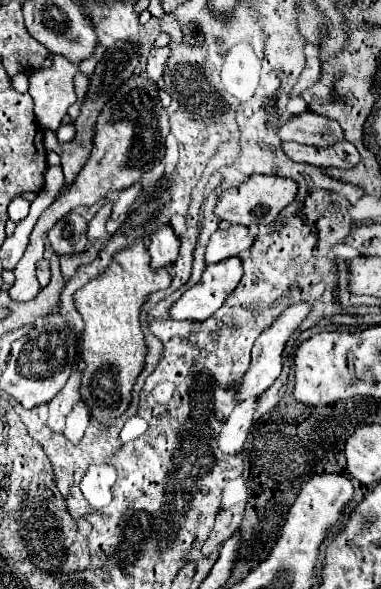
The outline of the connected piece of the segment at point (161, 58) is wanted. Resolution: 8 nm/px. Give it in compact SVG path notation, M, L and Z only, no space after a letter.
M163 46L163 48L153 48L149 52L149 58L147 58L147 76L157 80L163 76L163 70L167 66L167 60L171 56L171 48L169 46Z

